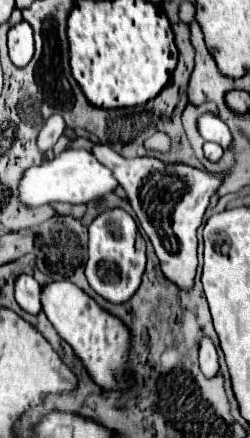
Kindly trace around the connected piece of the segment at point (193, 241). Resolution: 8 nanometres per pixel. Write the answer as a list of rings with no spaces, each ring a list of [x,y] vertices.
[[[94,145],[94,157],[108,167],[120,187],[126,191],[126,197],[150,237],[154,251],[160,259],[164,275],[182,289],[194,285],[194,275],[198,267],[198,237],[196,231],[202,225],[202,217],[210,207],[212,195],[218,193],[224,175],[212,173],[206,169],[192,167],[188,163],[164,163],[156,157],[134,157],[126,159],[112,151],[108,145]]]

